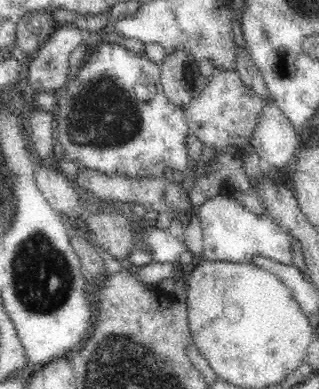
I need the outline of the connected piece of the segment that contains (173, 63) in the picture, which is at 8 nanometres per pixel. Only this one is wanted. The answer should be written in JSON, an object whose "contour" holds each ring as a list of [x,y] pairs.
{"contour":[[[185,50],[167,54],[162,61],[161,83],[168,101],[185,108],[205,87],[205,78],[198,69],[198,61]]]}

